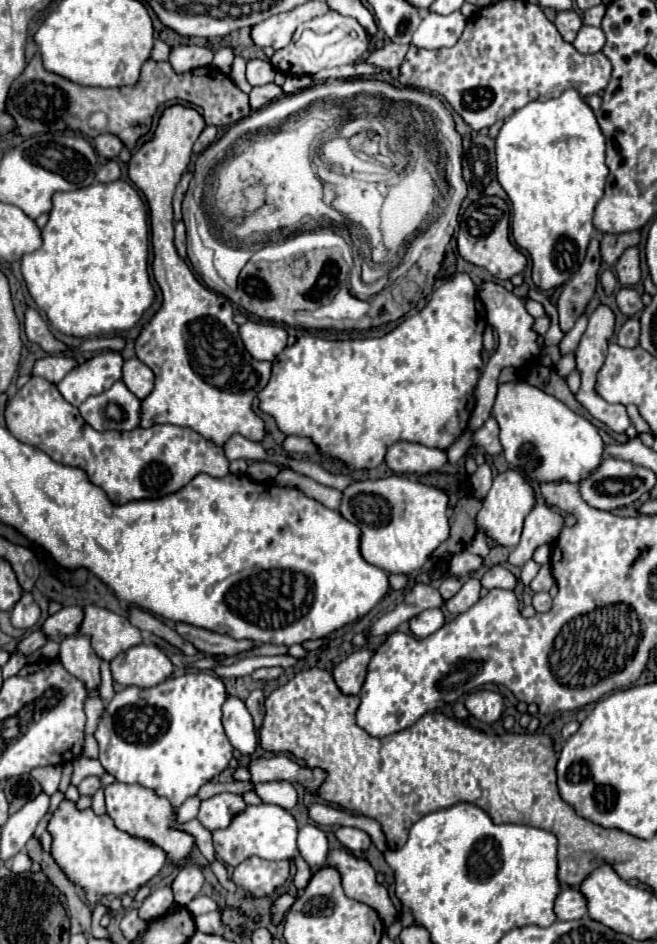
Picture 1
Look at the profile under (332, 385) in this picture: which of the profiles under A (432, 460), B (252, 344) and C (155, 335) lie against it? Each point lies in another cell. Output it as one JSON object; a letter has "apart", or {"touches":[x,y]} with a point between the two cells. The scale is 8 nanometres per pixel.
{"A":{"touches":[411,442]},"B":{"touches":[278,354]},"C":{"touches":[269,379]}}

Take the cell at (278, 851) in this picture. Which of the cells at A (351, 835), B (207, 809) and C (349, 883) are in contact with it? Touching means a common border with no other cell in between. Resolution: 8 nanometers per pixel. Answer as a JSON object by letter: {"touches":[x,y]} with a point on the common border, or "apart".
{"A":"apart","B":{"touches":[230,822]},"C":"apart"}

